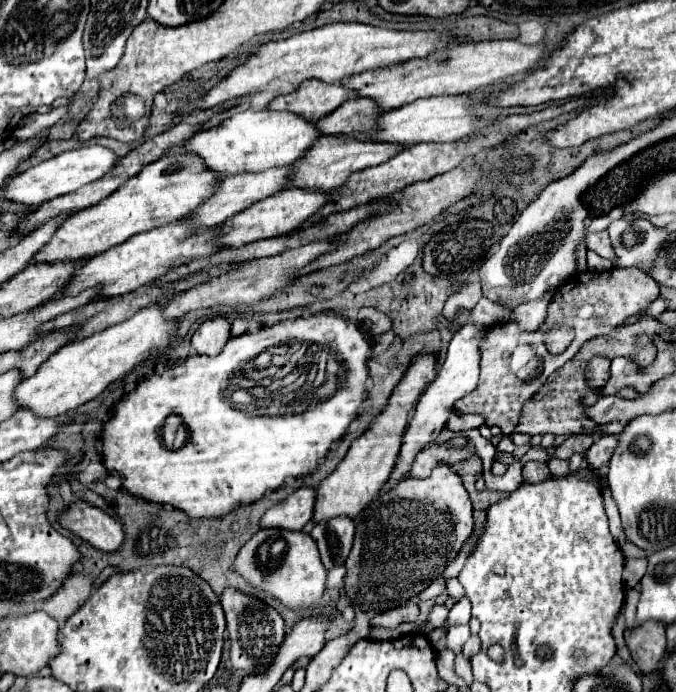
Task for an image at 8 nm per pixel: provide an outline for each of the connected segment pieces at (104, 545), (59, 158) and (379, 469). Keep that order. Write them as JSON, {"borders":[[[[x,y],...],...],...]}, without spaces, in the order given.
{"borders":[[[[84,501],[72,503],[60,515],[60,523],[62,527],[70,529],[74,535],[86,539],[92,547],[106,553],[120,549],[126,537],[124,527],[114,517]]],[[[88,145],[88,147],[64,151],[52,159],[42,161],[34,167],[26,169],[24,173],[12,177],[12,181],[6,187],[6,197],[12,201],[18,201],[18,203],[40,207],[44,201],[50,201],[64,193],[72,193],[72,191],[96,181],[96,177],[98,179],[104,177],[116,163],[118,163],[118,155],[104,145]]],[[[422,353],[412,361],[404,379],[396,385],[394,393],[390,395],[388,405],[374,419],[372,427],[350,445],[346,457],[340,461],[340,465],[334,469],[334,473],[330,473],[320,483],[320,487],[316,489],[316,503],[314,503],[314,517],[312,517],[314,523],[330,521],[330,519],[342,517],[342,515],[356,517],[386,485],[386,481],[390,479],[390,473],[398,461],[398,453],[402,447],[402,435],[408,425],[408,413],[414,409],[414,403],[418,401],[422,389],[436,375],[434,363],[436,363],[436,357],[430,353]]]]}

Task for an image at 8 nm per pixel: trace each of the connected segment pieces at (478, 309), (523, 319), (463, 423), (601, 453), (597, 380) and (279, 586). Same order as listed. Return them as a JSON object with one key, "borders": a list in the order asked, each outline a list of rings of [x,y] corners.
{"borders":[[[[480,299],[474,309],[460,309],[456,317],[456,329],[466,323],[482,323],[482,325],[500,325],[508,319],[508,311],[502,305],[496,305],[488,299]]],[[[548,291],[542,299],[530,301],[530,303],[524,303],[524,305],[516,307],[510,313],[508,321],[514,321],[520,327],[520,331],[534,333],[544,325],[546,315],[548,315],[548,305],[552,303],[552,299],[554,299],[554,291]]],[[[452,413],[450,419],[448,419],[448,429],[452,433],[462,433],[462,431],[468,431],[468,429],[478,429],[482,425],[484,417],[478,417],[478,415],[462,415],[462,413]]],[[[600,435],[600,437],[596,437],[594,445],[586,451],[586,459],[588,459],[590,467],[594,467],[594,469],[604,467],[610,461],[610,457],[614,455],[616,445],[618,445],[618,435]]],[[[596,357],[592,365],[588,365],[588,377],[592,377],[592,385],[604,385],[608,379],[608,367],[610,361],[604,361],[602,357]]],[[[260,529],[236,555],[234,559],[234,571],[246,579],[252,587],[262,589],[270,593],[276,601],[280,601],[284,607],[292,611],[312,611],[320,607],[322,593],[326,589],[326,569],[320,561],[316,543],[306,533],[288,533],[284,529]]]]}

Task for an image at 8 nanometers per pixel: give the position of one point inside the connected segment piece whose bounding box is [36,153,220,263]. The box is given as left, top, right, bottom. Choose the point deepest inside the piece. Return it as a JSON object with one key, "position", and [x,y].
{"position":[152,199]}

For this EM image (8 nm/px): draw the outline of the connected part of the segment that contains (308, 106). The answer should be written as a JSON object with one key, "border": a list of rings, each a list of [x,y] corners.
{"border":[[[318,79],[304,81],[298,91],[290,95],[276,97],[268,103],[270,109],[292,109],[296,113],[304,113],[306,117],[320,119],[330,115],[334,109],[338,109],[344,101],[354,99],[358,93],[344,87],[344,85],[330,85]]]}

